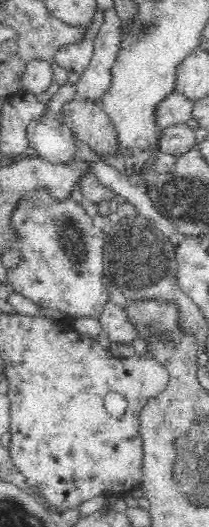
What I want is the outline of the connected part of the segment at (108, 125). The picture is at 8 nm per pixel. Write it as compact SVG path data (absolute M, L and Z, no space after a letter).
M81 97L69 99L63 104L61 120L70 128L75 138L87 143L97 154L114 153L116 151L117 133L113 123L110 121L108 114L97 104L93 104L93 101L84 101L84 98Z

